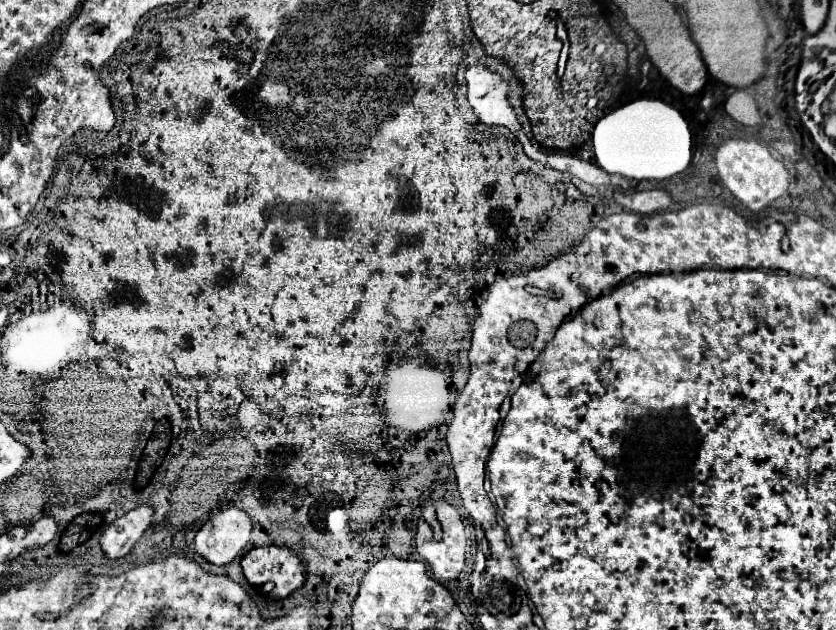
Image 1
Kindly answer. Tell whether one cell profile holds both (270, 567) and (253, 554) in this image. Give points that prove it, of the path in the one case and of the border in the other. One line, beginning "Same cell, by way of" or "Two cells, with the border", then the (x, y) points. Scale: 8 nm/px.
Same cell, by way of (268, 564)

